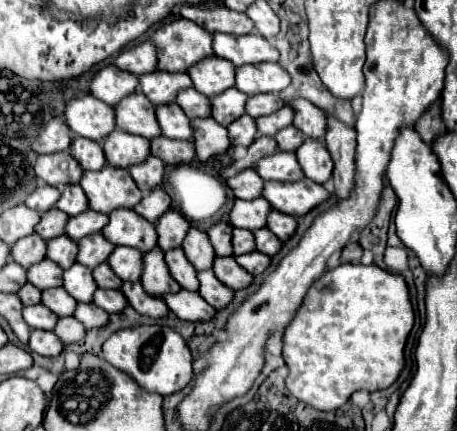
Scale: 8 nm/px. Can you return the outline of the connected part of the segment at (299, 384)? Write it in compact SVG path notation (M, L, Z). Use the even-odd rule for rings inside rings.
M340 264L324 272L308 292L304 308L296 312L296 320L284 330L282 356L288 366L286 390L300 402L316 410L336 410L348 402L356 390L382 390L396 382L404 368L404 346L414 326L414 310L408 296L408 286L402 276L390 274L376 264Z

